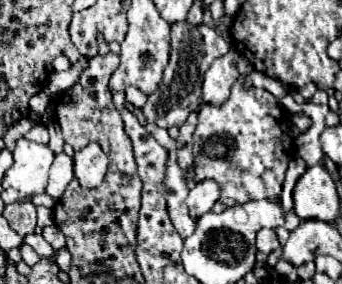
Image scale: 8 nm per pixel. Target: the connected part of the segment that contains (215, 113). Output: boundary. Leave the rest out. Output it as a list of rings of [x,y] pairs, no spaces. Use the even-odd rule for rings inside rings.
[[[238,57],[238,71],[240,79],[234,83],[230,99],[222,107],[202,105],[194,131],[196,181],[216,179],[222,189],[220,201],[226,207],[252,199],[280,199],[284,173],[294,149],[290,121],[278,99],[268,91],[242,89],[242,77],[252,71],[248,59]]]

